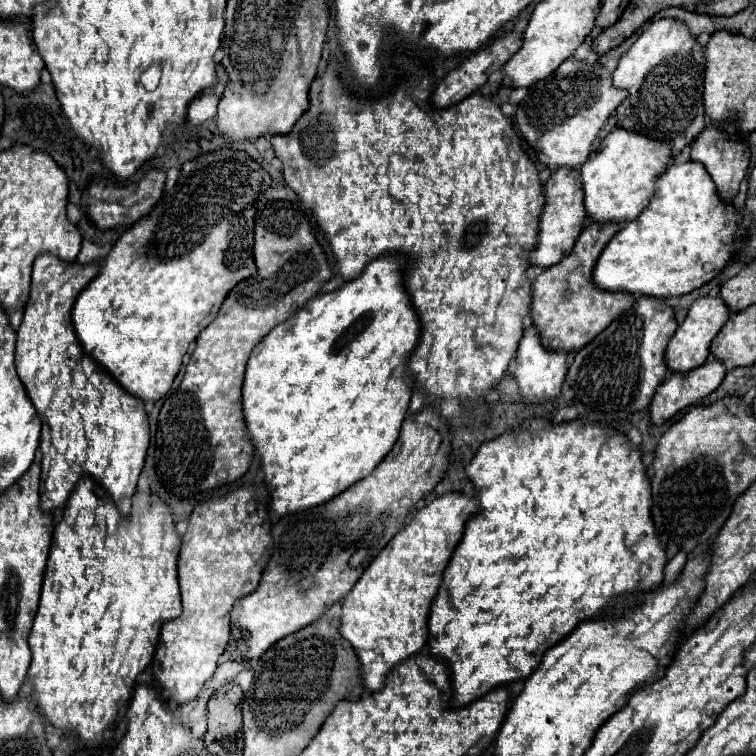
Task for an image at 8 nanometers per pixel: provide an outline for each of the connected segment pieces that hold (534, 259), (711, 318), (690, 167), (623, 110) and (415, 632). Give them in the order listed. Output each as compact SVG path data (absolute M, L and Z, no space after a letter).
M558 167L552 173L552 177L548 179L548 183L544 185L544 191L546 191L546 207L544 207L544 213L540 219L538 245L530 253L530 263L550 267L550 265L558 263L560 259L564 259L572 251L572 247L582 231L582 225L586 221L584 191L582 191L582 181L580 181L578 169Z
M700 297L692 303L684 323L678 327L678 331L674 333L674 337L668 343L666 349L666 365L672 371L690 371L694 367L700 367L706 357L710 355L710 343L716 337L716 333L722 329L722 325L728 321L730 317L730 309L726 307L726 303L722 301L722 297Z
M672 163L658 179L650 205L604 247L594 269L594 283L606 291L628 291L660 299L692 293L712 281L742 249L746 229L740 221L742 215L732 203L724 203L702 163Z
M672 17L652 21L622 55L614 71L614 85L630 91L630 97L618 109L618 125L658 141L674 143L672 153L678 155L706 127L702 99L704 67L704 47L682 21Z
M456 491L430 501L392 537L346 595L340 633L352 643L360 657L364 683L370 691L380 689L390 669L426 645L430 605L442 583L442 573L462 541L466 521L476 515L478 509L480 503L476 497Z

